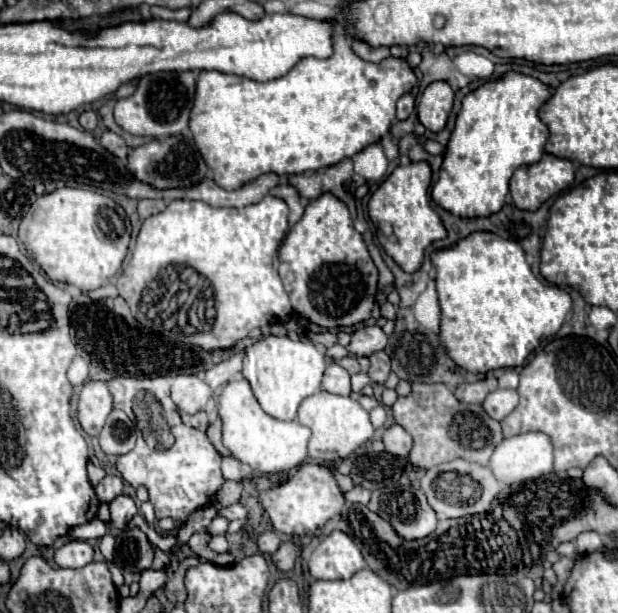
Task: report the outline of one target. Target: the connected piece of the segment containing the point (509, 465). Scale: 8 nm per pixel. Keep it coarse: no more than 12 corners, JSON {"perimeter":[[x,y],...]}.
{"perimeter":[[544,433],[504,439],[490,469],[502,483],[552,473]]}

